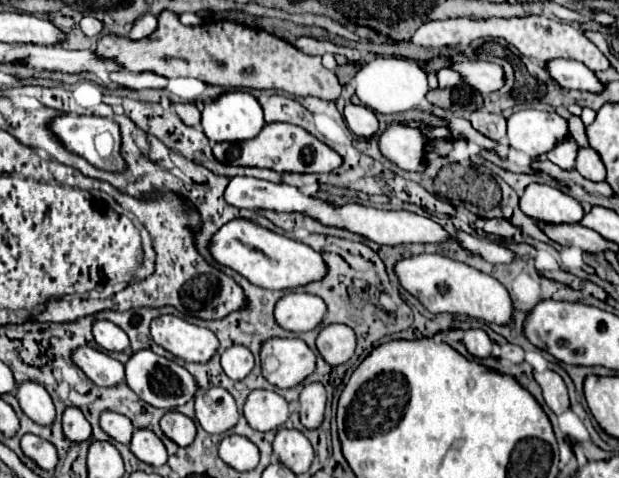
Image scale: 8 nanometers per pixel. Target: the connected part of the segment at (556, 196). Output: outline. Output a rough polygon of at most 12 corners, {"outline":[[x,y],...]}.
{"outline":[[545,183],[519,205],[539,223],[579,223],[583,207]]}

